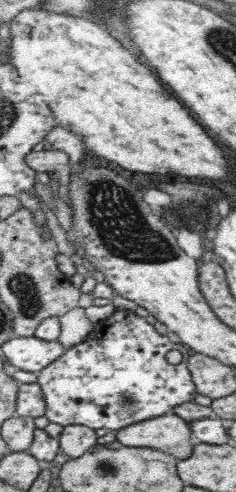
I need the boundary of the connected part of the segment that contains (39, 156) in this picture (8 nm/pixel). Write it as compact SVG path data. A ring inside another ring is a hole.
M49 150L42 152L29 152L25 156L25 164L36 173L48 173L56 175L60 179L59 196L64 202L69 202L67 192L70 184L70 156L61 150Z

